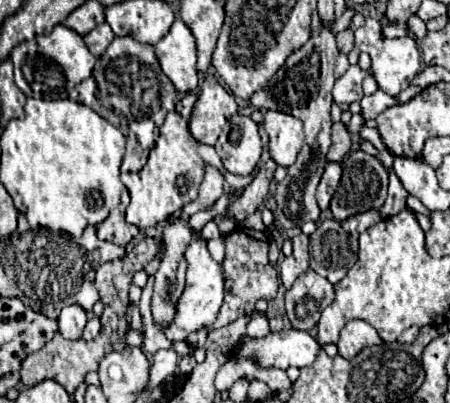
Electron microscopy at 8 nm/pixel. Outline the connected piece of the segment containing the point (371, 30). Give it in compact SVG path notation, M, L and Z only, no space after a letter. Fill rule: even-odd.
M366 17L366 23L354 31L354 37L356 37L354 49L348 55L350 63L356 63L358 55L362 51L366 51L372 57L372 75L376 77L376 83L384 93L398 95L400 91L404 91L412 83L414 75L420 71L420 53L418 53L416 41L412 37L406 35L400 39L386 39L386 37L382 37L380 23L372 17Z

